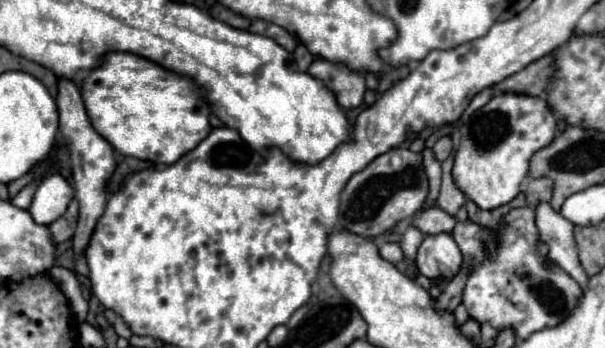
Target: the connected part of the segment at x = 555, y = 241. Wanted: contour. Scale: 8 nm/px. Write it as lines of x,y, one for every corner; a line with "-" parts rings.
539,202
535,206
537,214
537,228
541,232
541,240
549,246
549,260
557,266
561,266
567,274
571,274
581,288
587,286
589,276
581,268
575,236
573,236
573,224
563,218
559,212
555,212
549,202

